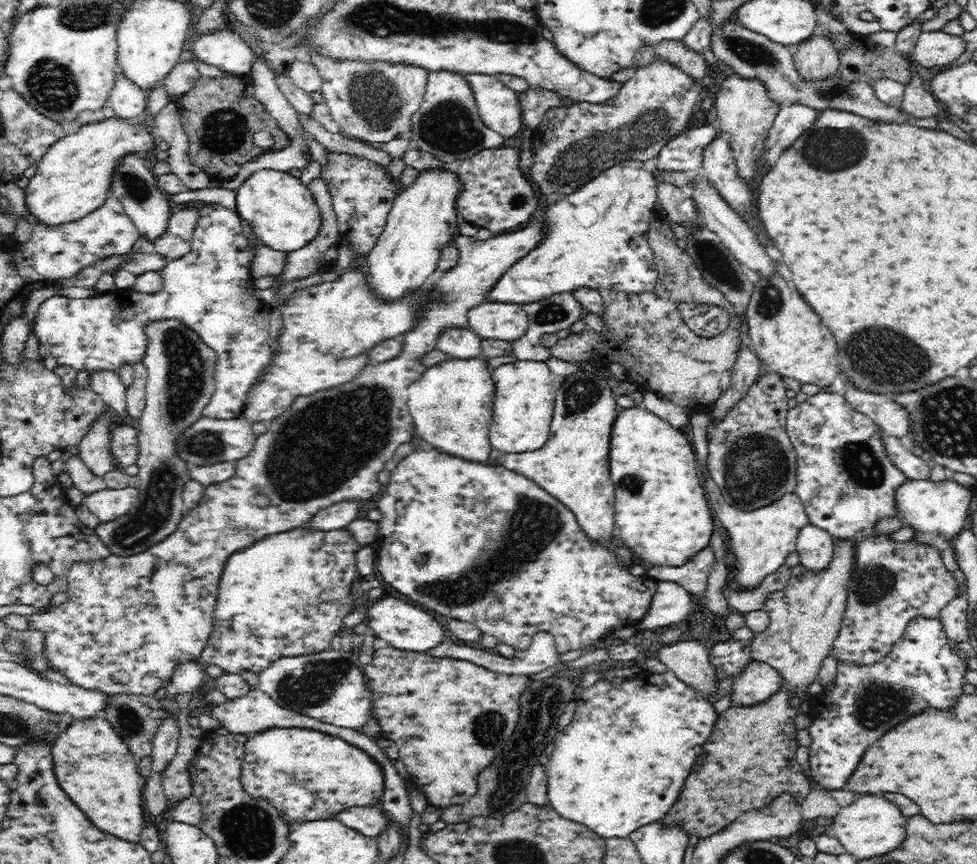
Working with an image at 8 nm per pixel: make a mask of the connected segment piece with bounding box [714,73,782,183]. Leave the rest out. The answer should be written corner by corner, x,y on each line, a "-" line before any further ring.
736,73
728,75
714,100
719,128
728,140
736,161
737,175
746,183
756,180
758,160
764,152
770,128
774,125
781,105
770,99
766,85
758,79
746,79

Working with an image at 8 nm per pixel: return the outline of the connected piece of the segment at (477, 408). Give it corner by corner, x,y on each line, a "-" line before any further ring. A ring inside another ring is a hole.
449,357
424,370
409,387
407,405
415,432
440,452
464,460
488,460
488,424
492,420
495,388
484,357

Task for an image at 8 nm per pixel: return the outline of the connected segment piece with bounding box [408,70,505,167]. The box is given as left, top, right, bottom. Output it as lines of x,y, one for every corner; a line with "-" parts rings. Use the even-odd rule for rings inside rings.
429,72
423,101
410,123
411,132
408,137
412,147
430,153
449,167
461,160
468,160
478,151
500,148
505,142
502,135
492,131
480,119
471,85
466,75
460,72

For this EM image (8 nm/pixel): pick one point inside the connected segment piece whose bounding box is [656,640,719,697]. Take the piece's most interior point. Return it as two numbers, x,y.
689,660

